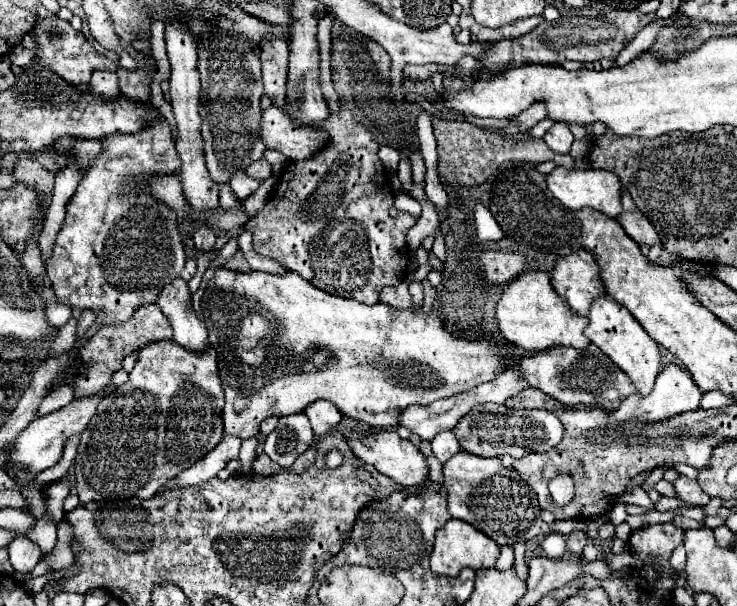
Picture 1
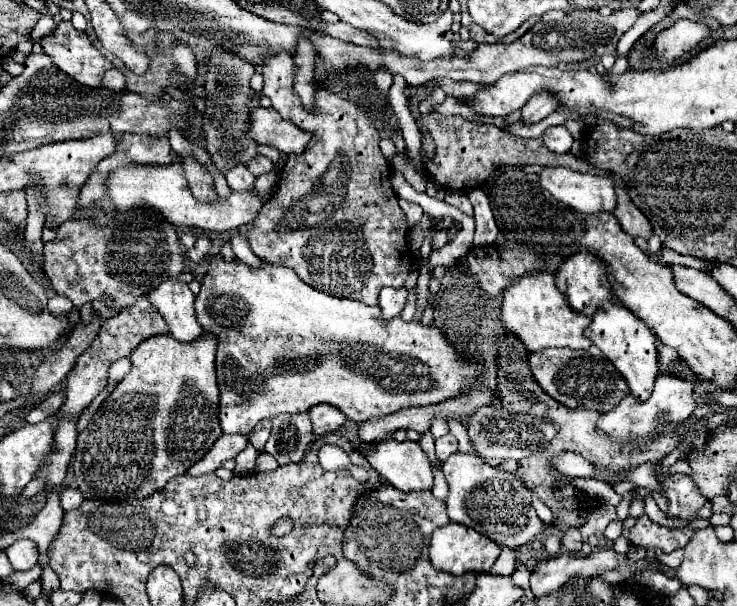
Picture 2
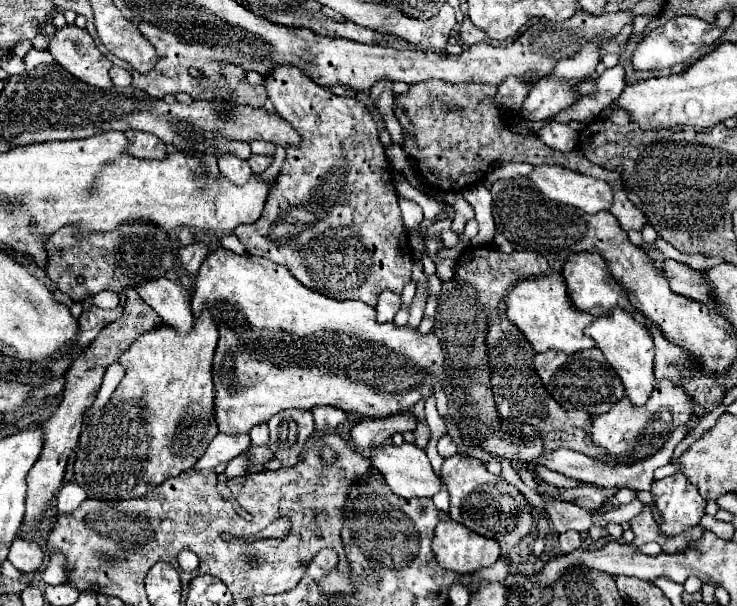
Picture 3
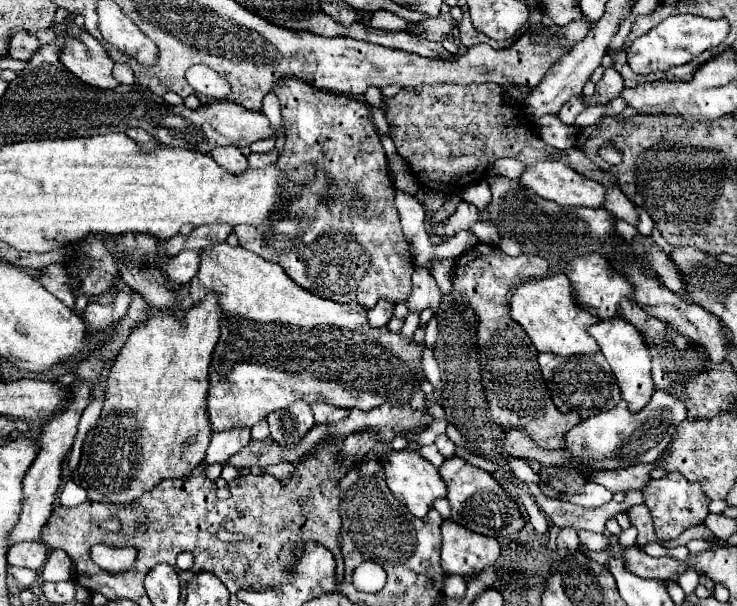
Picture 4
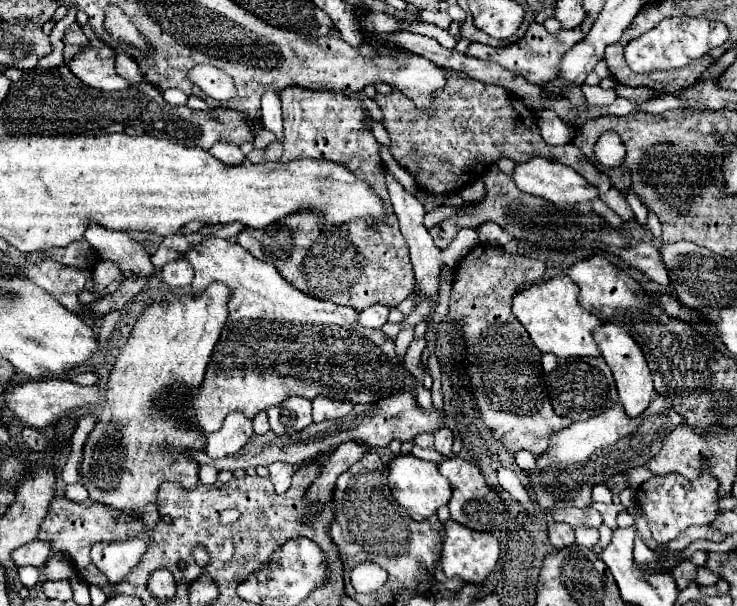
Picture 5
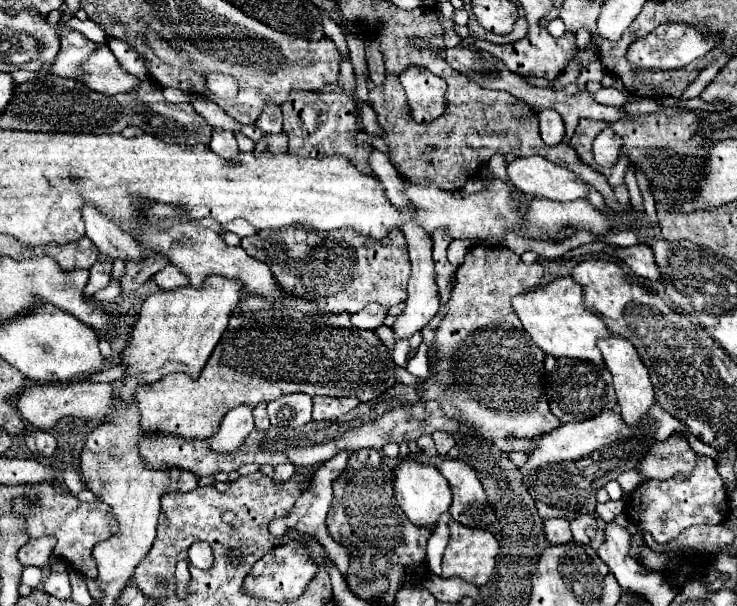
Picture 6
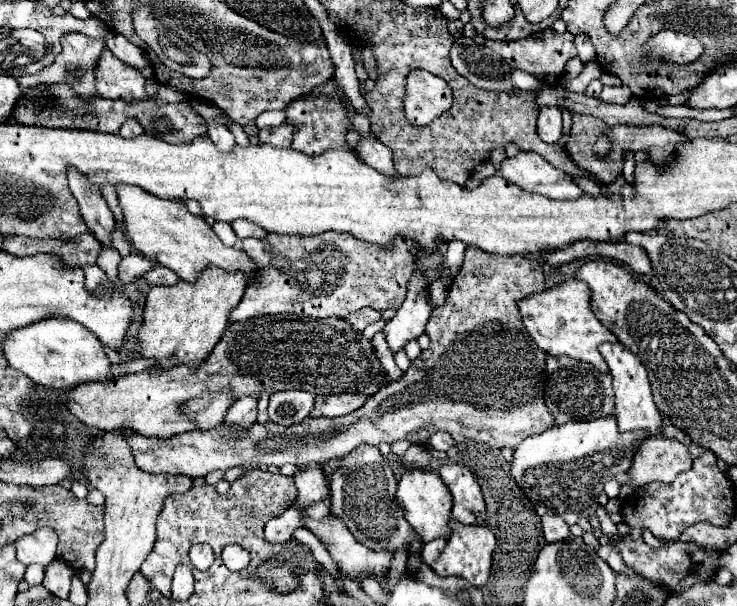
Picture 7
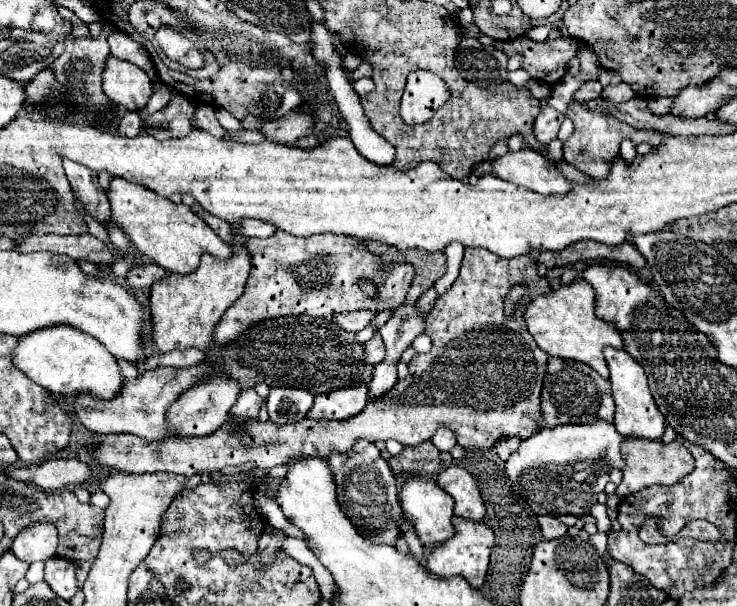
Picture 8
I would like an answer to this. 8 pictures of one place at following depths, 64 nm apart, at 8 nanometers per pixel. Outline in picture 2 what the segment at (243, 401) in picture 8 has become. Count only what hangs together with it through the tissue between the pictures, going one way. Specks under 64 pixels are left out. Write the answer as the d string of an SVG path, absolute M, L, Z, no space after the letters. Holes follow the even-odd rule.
M222 434L216 444L212 446L212 450L200 460L196 462L186 474L188 476L204 476L210 472L216 472L220 468L222 462L236 458L246 446L246 436L240 434Z

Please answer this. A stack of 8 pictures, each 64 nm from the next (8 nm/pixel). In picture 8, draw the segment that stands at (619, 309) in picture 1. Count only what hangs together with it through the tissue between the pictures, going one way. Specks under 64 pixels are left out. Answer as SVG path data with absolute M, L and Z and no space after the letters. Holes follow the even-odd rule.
M604 348L604 358L610 368L610 382L612 382L612 396L616 402L616 416L614 424L616 430L626 436L626 438L648 438L648 440L660 440L664 434L664 416L654 404L654 398L648 388L648 378L646 372L632 356L628 356L626 350L618 348Z

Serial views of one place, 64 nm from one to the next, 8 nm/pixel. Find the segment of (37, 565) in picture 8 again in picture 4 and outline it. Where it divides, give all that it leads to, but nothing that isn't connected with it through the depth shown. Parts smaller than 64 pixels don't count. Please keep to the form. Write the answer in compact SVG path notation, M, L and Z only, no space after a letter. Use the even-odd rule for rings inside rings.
M8 566L8 574L10 574L16 582L20 582L22 586L26 586L26 588L30 588L30 586L34 584L34 580L36 580L36 572L34 572L34 570L28 570L28 568Z

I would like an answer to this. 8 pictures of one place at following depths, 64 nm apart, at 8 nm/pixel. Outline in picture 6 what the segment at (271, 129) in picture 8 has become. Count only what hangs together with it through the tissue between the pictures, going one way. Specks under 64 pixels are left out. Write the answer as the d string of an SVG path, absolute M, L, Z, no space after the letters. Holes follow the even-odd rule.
M266 134L254 148L256 154L260 152L272 152L272 154L280 154L280 152L286 152L288 148L288 138L286 134Z

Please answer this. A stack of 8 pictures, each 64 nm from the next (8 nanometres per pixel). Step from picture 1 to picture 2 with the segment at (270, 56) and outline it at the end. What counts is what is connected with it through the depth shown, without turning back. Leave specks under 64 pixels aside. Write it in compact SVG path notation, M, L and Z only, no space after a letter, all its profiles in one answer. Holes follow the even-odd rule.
M282 48L262 64L264 76L264 96L272 100L272 108L284 118L294 122L298 128L312 132L312 140L304 154L290 154L286 166L280 172L280 180L268 202L258 212L252 224L240 226L238 232L250 242L254 254L266 262L292 268L306 284L338 296L356 298L364 304L378 304L378 292L384 286L400 288L410 272L410 246L406 240L408 220L398 206L396 192L390 184L390 164L382 156L378 142L378 130L364 110L350 104L348 100L316 88L318 112L310 114L300 106L298 96L292 90L294 62Z

